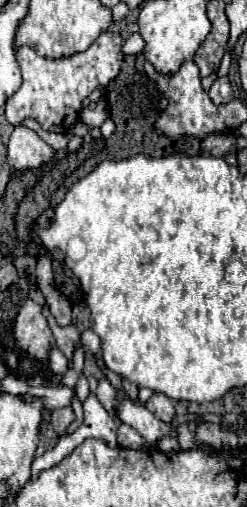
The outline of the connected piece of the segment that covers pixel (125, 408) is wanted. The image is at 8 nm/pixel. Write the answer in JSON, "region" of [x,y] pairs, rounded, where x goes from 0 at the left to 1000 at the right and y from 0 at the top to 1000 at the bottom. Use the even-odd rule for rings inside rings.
{"region":[[[494,787],[478,795],[470,822],[478,822],[478,830],[494,830],[494,834],[526,838],[534,846],[551,846],[591,866],[591,874],[607,874],[607,878],[623,878],[648,862],[664,862],[696,850],[713,854],[713,842],[632,826],[575,795],[534,795],[518,787]]]}

